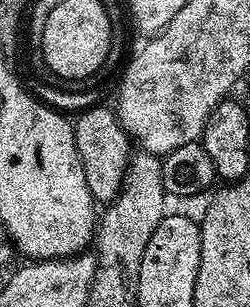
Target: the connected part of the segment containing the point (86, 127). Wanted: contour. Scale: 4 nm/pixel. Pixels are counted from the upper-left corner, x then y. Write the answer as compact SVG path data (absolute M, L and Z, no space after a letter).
M93 105L83 110L73 121L73 134L83 163L83 175L87 175L87 187L94 202L108 203L115 200L131 156L131 138L121 126L116 112L105 105Z

